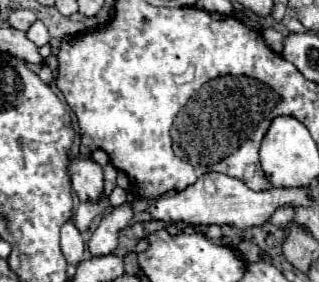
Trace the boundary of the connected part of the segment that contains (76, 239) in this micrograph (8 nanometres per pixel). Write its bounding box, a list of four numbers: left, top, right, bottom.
[61,220,85,266]

